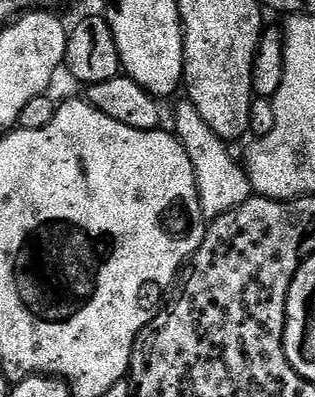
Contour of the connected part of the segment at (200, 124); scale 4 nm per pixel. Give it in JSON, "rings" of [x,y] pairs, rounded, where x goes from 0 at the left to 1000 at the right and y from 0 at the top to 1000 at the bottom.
{"rings":[[[578,257],[556,277],[546,330],[584,368],[584,378],[597,378],[597,401],[610,406],[644,554],[683,554],[689,544],[705,544],[724,529],[794,501],[800,476],[794,451],[781,446],[778,421],[759,406],[756,413],[743,406],[740,388],[717,375],[727,373],[721,355],[673,338],[673,327],[660,327],[660,307],[648,307],[648,297],[622,287],[622,277],[600,257]]]}

